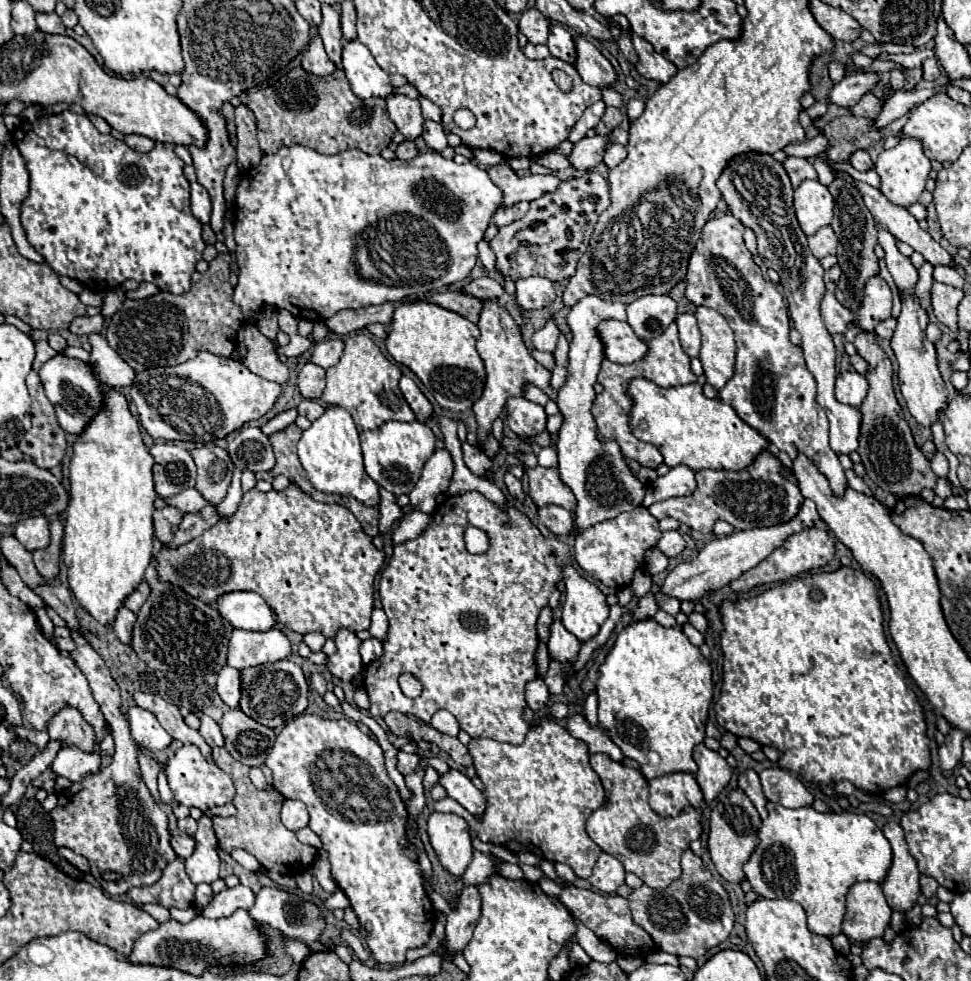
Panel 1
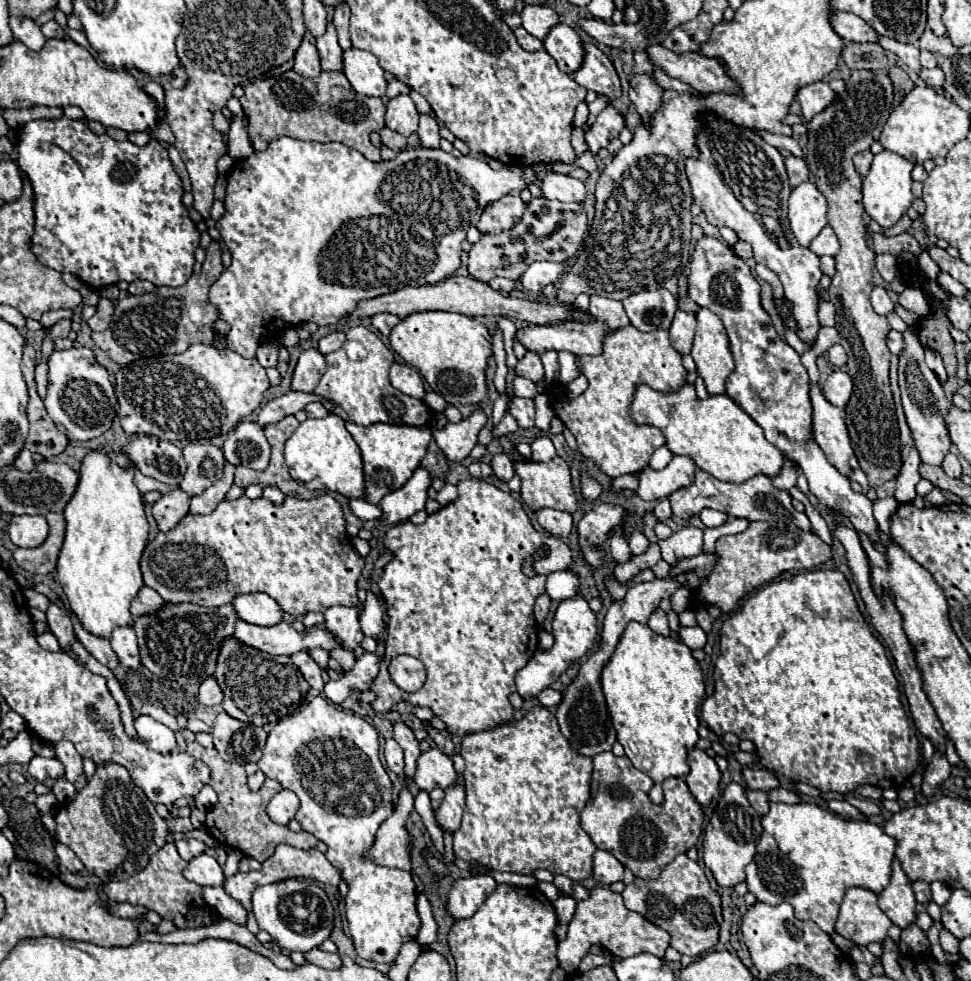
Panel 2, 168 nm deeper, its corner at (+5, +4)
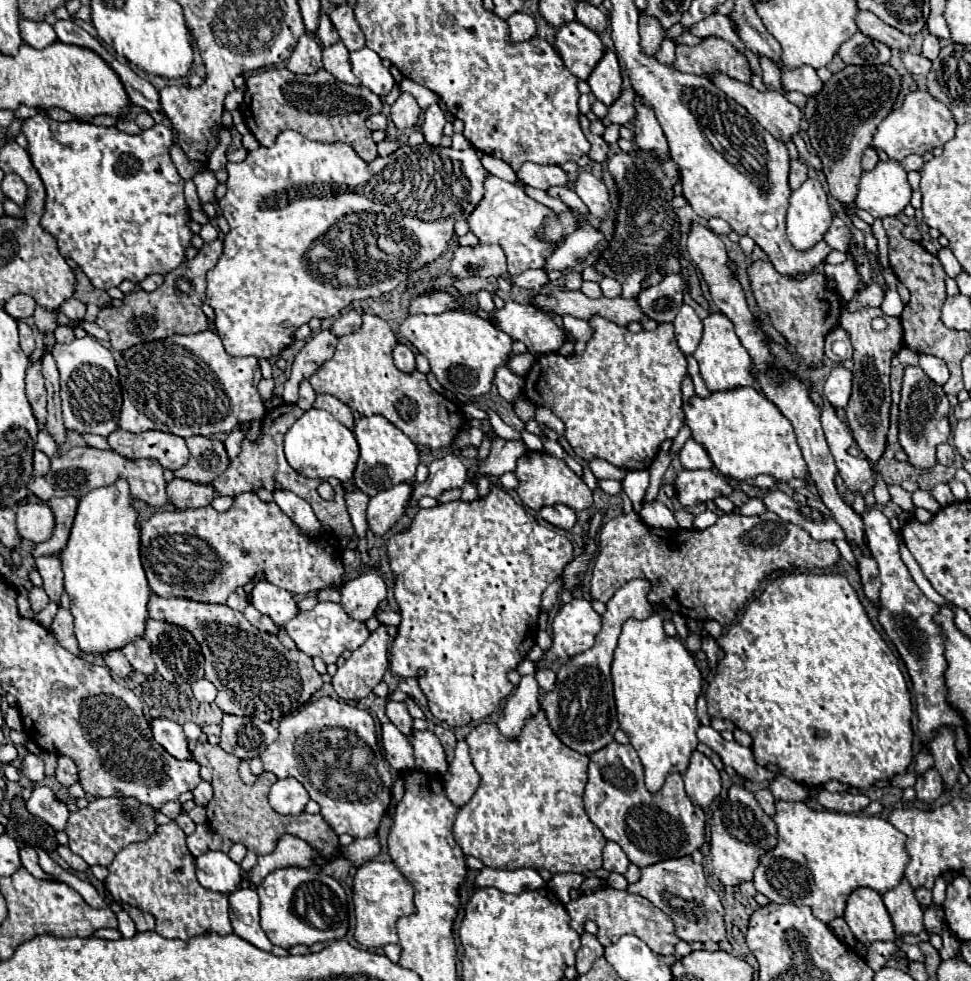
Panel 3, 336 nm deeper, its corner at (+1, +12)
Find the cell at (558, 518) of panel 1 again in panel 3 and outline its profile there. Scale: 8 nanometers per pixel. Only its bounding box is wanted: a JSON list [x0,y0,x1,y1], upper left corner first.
[539,504,575,530]

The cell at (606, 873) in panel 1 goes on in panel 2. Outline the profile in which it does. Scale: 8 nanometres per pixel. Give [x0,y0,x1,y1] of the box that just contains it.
[593,850,623,886]

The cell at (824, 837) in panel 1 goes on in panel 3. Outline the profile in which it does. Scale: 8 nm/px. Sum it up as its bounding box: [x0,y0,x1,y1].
[753,800,909,924]

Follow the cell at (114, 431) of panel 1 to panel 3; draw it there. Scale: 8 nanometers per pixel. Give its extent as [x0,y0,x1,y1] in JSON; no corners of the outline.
[61,478,151,656]

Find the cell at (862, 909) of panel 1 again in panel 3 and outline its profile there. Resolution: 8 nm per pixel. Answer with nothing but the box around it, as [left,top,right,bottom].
[843,888,897,944]

